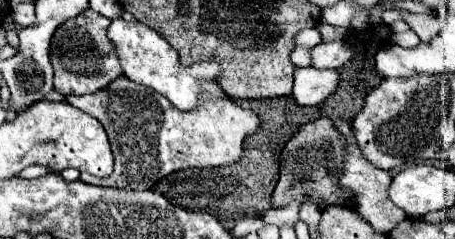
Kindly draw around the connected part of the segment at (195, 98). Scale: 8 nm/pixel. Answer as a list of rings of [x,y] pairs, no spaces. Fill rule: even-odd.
[[[111,19],[107,37],[111,39],[111,43],[117,49],[117,57],[119,57],[123,75],[135,83],[155,89],[181,111],[195,111],[199,107],[199,99],[205,91],[203,85],[215,83],[217,77],[221,75],[221,63],[217,63],[217,59],[213,59],[213,57],[209,57],[205,61],[197,61],[189,67],[181,65],[175,49],[167,47],[167,41],[161,35],[157,35],[157,31],[153,31],[147,25],[141,25],[139,21],[129,23],[125,19]]]

